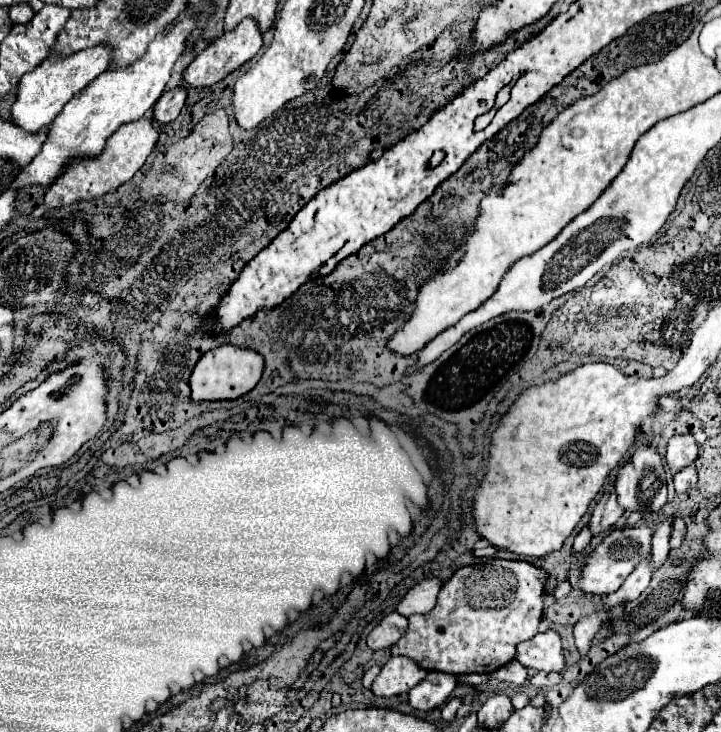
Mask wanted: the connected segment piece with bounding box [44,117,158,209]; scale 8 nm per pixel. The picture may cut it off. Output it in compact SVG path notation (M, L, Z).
M142 117L140 121L122 125L122 129L118 129L118 133L114 133L114 137L110 137L110 141L106 143L102 157L98 157L94 161L74 161L74 165L68 165L66 173L62 173L62 179L58 179L46 191L44 201L50 207L58 209L64 205L72 205L76 201L92 201L92 199L102 197L110 189L116 189L122 183L126 183L128 179L132 179L136 175L136 171L142 169L142 165L144 165L146 157L152 153L156 141L158 141L158 125L154 125L154 121L150 117Z

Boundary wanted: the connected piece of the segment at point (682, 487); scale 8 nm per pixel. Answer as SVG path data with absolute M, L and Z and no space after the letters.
M684 467L682 471L678 471L678 473L674 475L676 493L684 493L686 489L696 487L696 483L698 483L698 475L696 475L696 469L694 469L694 467Z

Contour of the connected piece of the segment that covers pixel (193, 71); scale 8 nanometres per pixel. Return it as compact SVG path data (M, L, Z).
M242 21L234 31L226 31L222 37L218 37L216 41L212 41L202 53L198 53L194 57L194 61L184 69L182 73L182 83L186 89L192 87L192 89L200 89L200 87L210 87L218 81L222 81L228 73L240 69L246 61L250 61L258 49L262 47L262 33L258 33L258 27L256 27L256 21Z

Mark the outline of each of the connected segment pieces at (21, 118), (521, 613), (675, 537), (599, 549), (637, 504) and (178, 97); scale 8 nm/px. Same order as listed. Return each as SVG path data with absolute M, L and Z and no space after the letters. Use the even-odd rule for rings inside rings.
M96 45L84 51L78 51L66 61L42 61L34 71L26 73L18 85L18 97L14 105L10 107L10 121L18 127L22 127L28 133L38 133L42 127L48 127L56 115L62 111L62 107L86 85L90 85L100 73L104 73L110 65L110 49Z
M488 559L484 563L462 567L442 585L438 603L430 613L408 617L410 623L404 637L396 641L390 651L392 655L404 655L408 659L414 659L426 671L442 671L452 675L468 673L490 675L514 659L516 645L520 641L532 639L538 633L538 623L544 611L542 593L546 579L548 575L542 569L526 561Z
M676 517L676 519L674 519L672 537L670 537L670 545L672 545L672 549L678 549L678 547L680 547L682 539L684 539L684 533L686 533L686 523L684 523L680 517Z
M638 525L638 527L628 527L628 529L616 529L604 535L604 539L590 553L584 553L584 567L578 577L580 591L588 595L598 595L598 597L618 591L624 579L630 575L630 571L642 559L650 559L650 533L652 533L650 527Z
M638 447L630 461L626 461L618 469L616 477L616 491L618 491L618 503L626 511L644 511L650 515L652 511L660 511L666 503L666 469L662 463L660 453L654 447Z
M174 87L172 91L164 93L154 109L152 109L152 119L158 123L158 125L166 125L170 121L174 121L178 117L178 113L182 111L184 107L184 101L186 101L186 89L184 87Z

